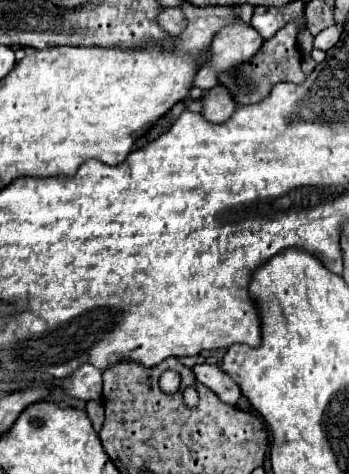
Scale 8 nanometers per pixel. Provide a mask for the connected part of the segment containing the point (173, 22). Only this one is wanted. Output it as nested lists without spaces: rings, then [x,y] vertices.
[[[162,8],[158,16],[158,24],[172,36],[178,36],[186,28],[186,18],[180,8]]]

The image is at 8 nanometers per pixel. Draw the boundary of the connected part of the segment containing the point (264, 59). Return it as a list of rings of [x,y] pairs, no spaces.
[[[292,22],[286,24],[270,40],[264,40],[262,48],[258,50],[256,56],[252,56],[252,60],[248,60],[246,64],[242,64],[238,68],[230,68],[230,72],[218,74],[218,84],[228,88],[230,96],[234,96],[234,102],[238,106],[260,104],[264,98],[268,98],[268,94],[272,92],[272,88],[278,82],[302,84],[306,80],[306,74],[300,68],[300,58],[302,56],[300,56],[300,50],[298,50],[296,34],[298,34],[298,26],[292,24]]]

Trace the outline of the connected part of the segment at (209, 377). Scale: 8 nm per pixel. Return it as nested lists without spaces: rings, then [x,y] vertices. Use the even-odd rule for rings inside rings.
[[[202,364],[202,366],[194,366],[194,376],[198,382],[202,382],[204,386],[208,386],[212,392],[216,392],[226,404],[236,404],[240,398],[240,390],[238,384],[220,370],[220,366],[210,366],[210,364]]]

